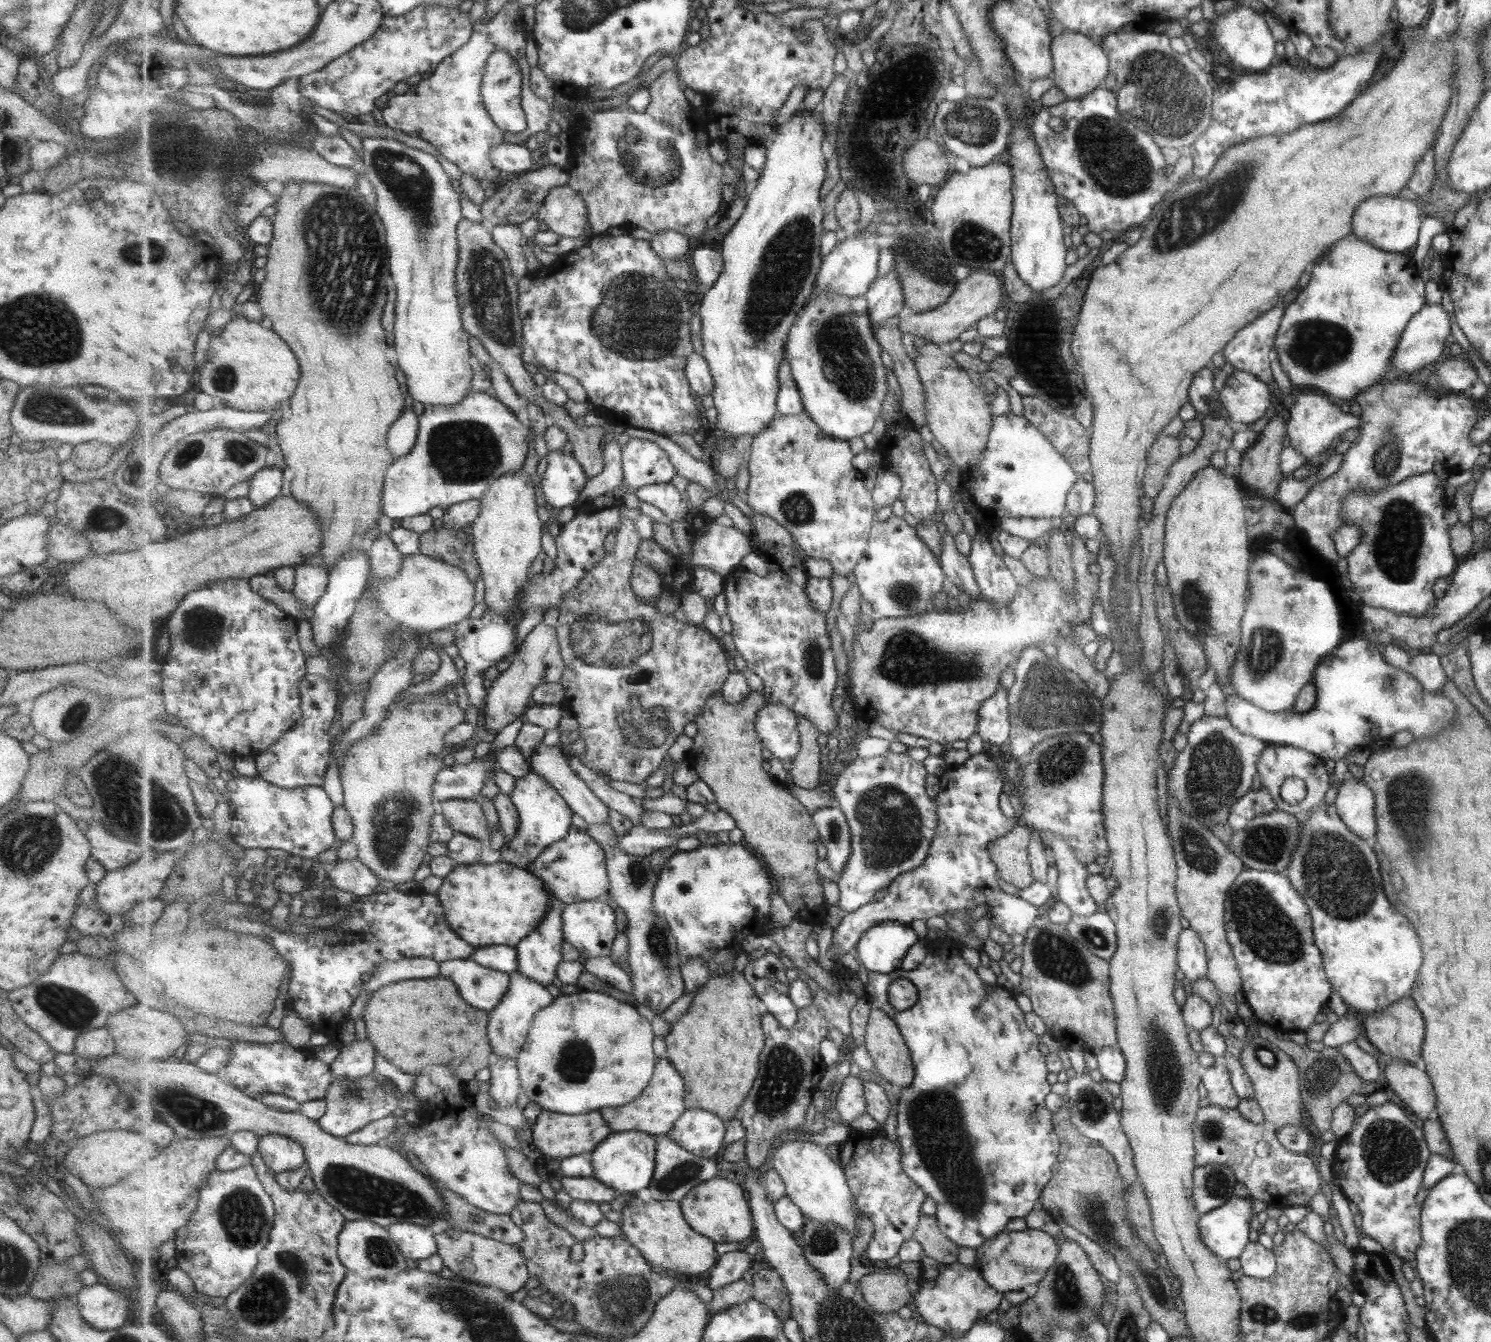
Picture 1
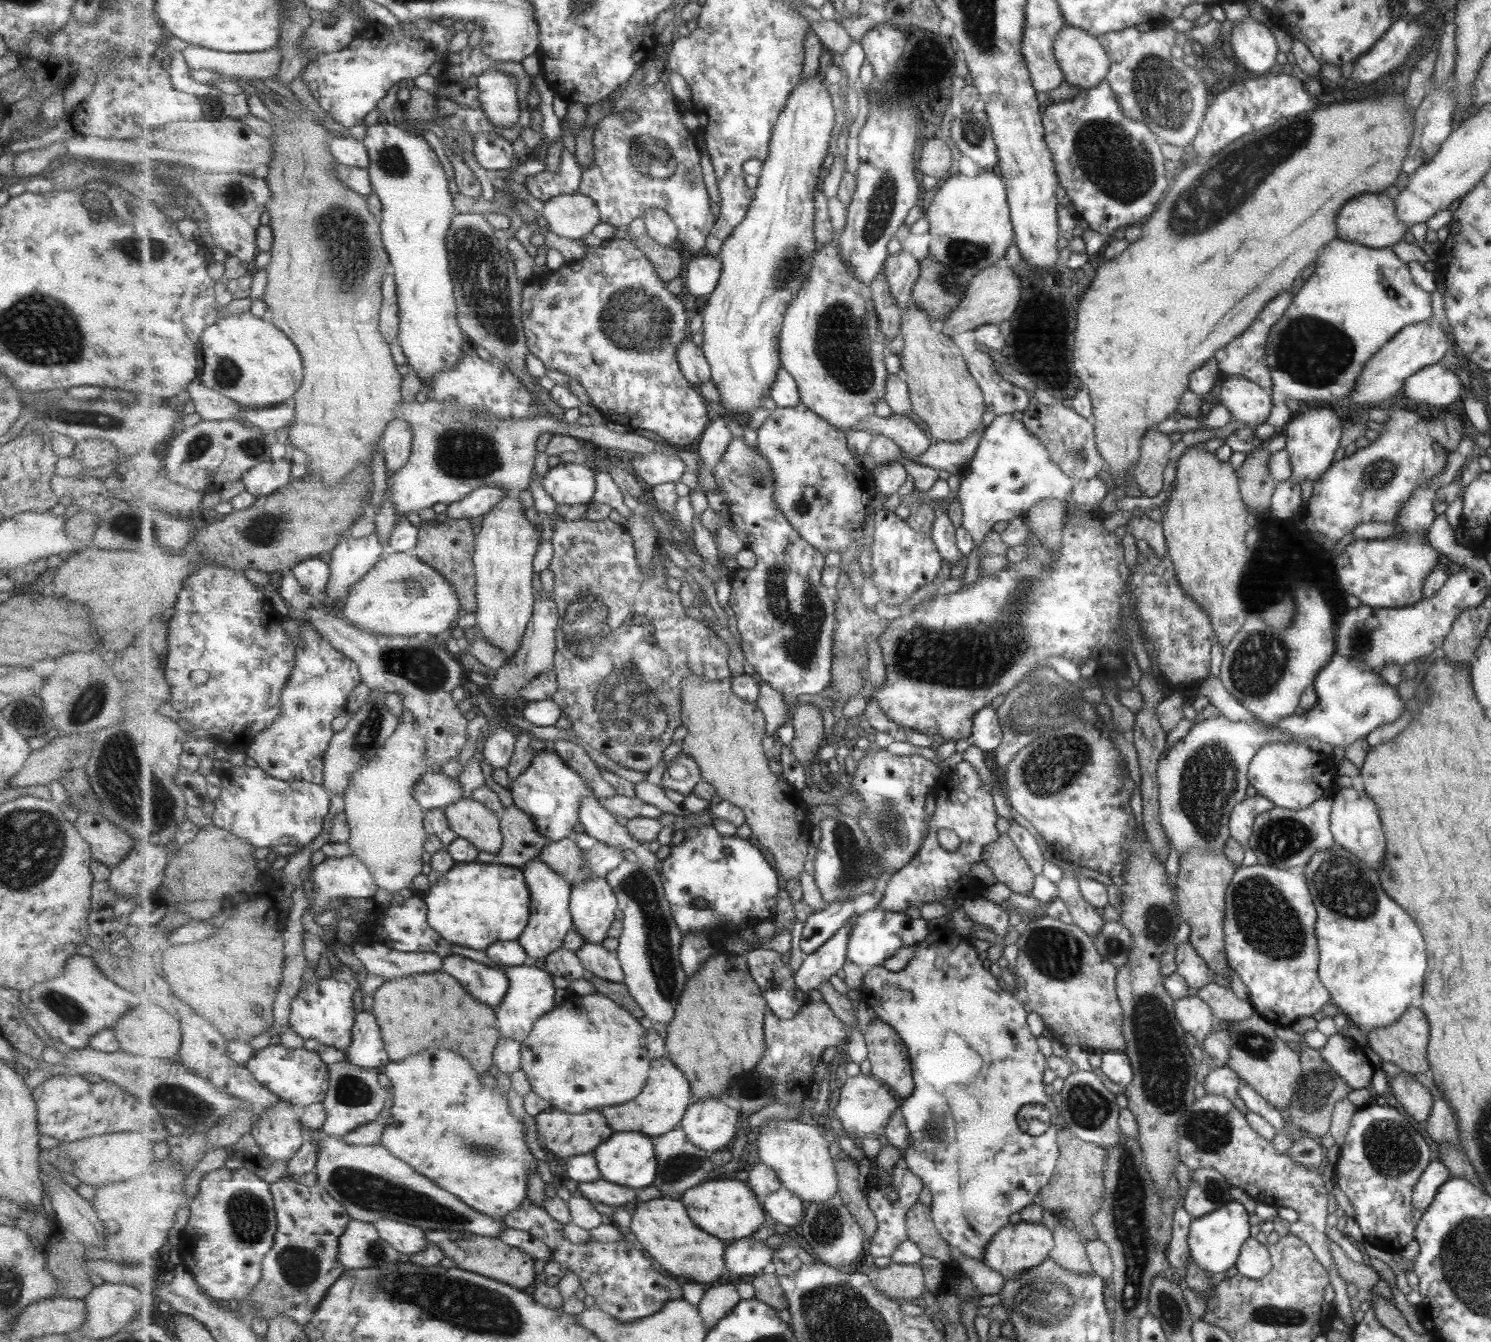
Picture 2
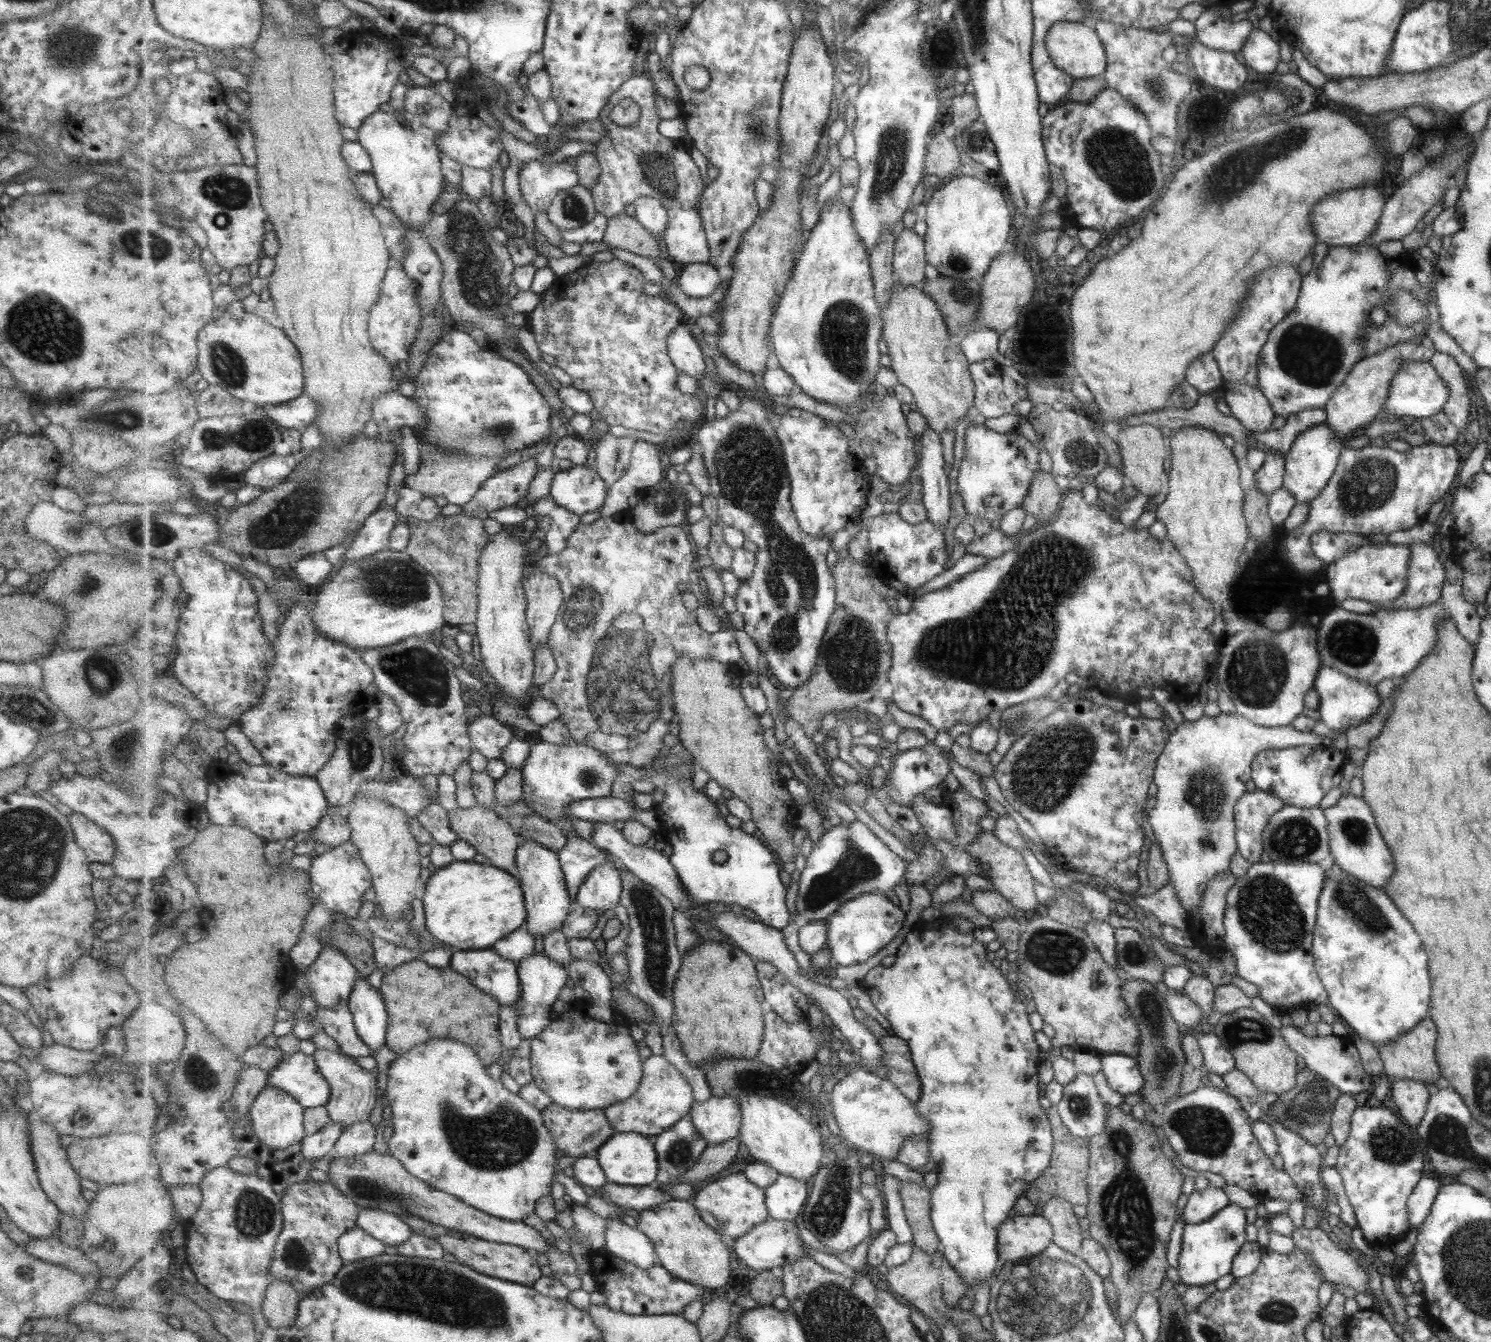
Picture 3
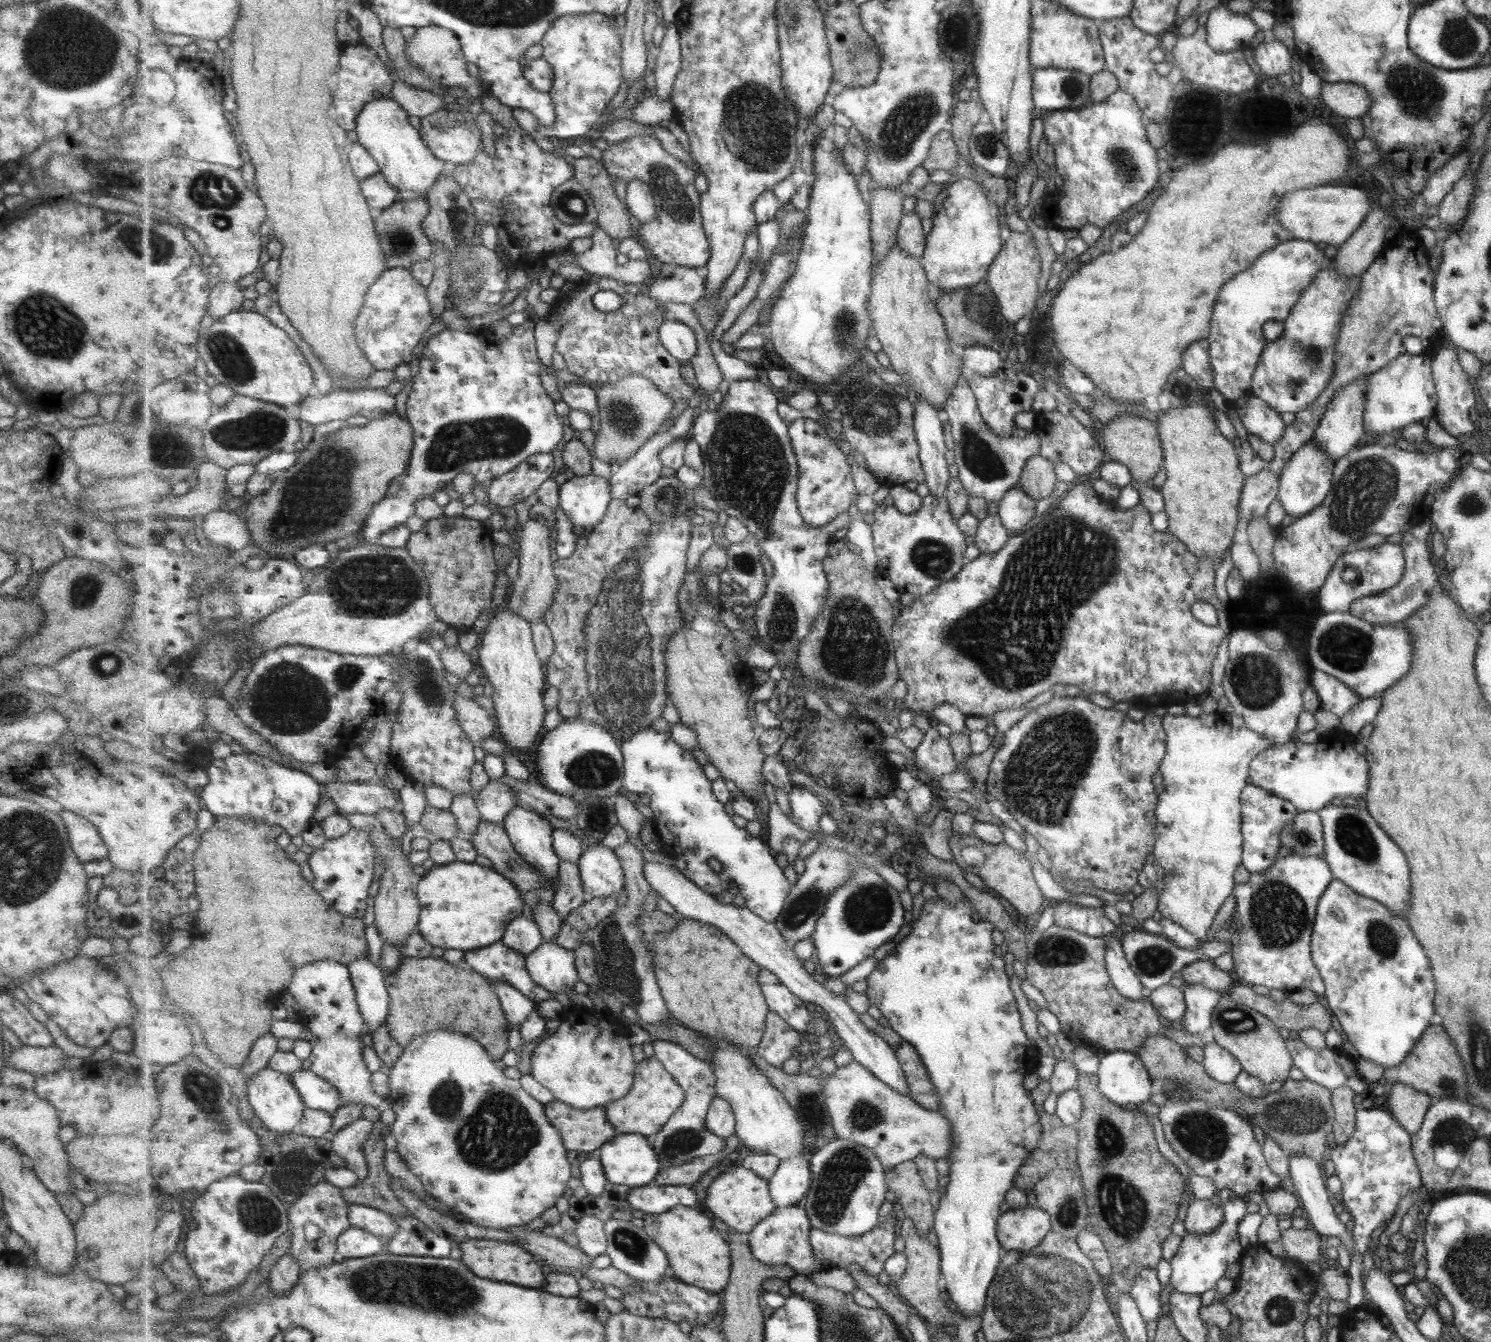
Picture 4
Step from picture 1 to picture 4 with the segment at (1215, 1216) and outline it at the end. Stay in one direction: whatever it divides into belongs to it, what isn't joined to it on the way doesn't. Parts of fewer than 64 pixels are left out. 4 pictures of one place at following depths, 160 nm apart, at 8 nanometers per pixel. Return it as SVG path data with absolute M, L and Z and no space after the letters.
M1235 1195L1221 1206L1224 1218L1219 1228L1207 1234L1186 1232L1180 1238L1180 1248L1174 1257L1168 1260L1171 1267L1170 1283L1175 1291L1186 1295L1200 1295L1201 1292L1211 1290L1215 1282L1225 1274L1227 1266L1240 1260L1239 1256L1242 1254L1241 1246L1237 1242L1237 1224L1245 1216L1245 1201Z

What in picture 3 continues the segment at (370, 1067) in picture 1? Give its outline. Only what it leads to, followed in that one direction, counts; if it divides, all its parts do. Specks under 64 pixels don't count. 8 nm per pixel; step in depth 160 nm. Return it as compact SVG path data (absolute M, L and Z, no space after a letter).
M359 974L349 1007L357 1032L368 1043L372 1052L379 1052L387 1041L387 1006L380 989L373 989L367 977Z

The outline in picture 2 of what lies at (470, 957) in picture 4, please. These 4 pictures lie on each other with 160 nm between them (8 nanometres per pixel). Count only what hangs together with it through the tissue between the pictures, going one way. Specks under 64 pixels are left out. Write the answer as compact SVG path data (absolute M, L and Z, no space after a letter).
M455 954L444 957L444 960L443 972L453 974L473 998L494 1008L504 1001L510 987L506 968Z

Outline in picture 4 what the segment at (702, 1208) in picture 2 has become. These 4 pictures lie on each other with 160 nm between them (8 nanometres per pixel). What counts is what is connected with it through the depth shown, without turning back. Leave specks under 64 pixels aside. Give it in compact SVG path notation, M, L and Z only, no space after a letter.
M742 1165L739 1166L739 1168L733 1168L733 1170L727 1172L727 1174L723 1174L721 1178L717 1178L717 1180L711 1184L711 1188L709 1188L709 1192L707 1192L706 1195L705 1204L714 1218L722 1220L729 1229L736 1230L747 1236L764 1220L764 1218L773 1214L776 1209L776 1202L772 1199L772 1193L767 1179L763 1179L754 1170L748 1169Z

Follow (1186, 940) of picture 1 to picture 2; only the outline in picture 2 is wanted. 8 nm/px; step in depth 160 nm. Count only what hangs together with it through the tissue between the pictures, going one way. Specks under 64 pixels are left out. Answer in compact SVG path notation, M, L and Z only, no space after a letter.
M1178 942L1173 950L1177 969L1175 973L1186 982L1189 988L1201 988L1212 981L1211 973L1203 959L1195 952L1191 943Z

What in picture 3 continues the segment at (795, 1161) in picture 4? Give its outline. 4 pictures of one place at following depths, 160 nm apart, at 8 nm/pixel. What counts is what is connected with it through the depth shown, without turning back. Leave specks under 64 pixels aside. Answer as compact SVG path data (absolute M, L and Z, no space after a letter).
M781 1174L775 1184L765 1189L770 1217L791 1222L799 1221L810 1191L811 1182Z

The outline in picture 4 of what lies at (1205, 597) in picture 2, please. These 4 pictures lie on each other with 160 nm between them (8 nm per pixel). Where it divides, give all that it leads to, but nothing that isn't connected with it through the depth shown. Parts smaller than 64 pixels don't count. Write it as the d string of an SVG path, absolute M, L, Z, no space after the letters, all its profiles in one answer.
M1200 400L1191 406L1159 410L1156 417L1156 429L1161 446L1164 447L1164 465L1162 467L1165 468L1166 478L1158 491L1163 496L1162 511L1168 520L1166 532L1180 539L1197 558L1208 556L1221 561L1231 546L1231 538L1235 534L1235 528L1238 528L1239 494L1244 487L1243 473L1239 472L1239 468L1237 468L1237 456L1233 452L1233 446L1217 432L1213 418L1203 408L1203 403Z

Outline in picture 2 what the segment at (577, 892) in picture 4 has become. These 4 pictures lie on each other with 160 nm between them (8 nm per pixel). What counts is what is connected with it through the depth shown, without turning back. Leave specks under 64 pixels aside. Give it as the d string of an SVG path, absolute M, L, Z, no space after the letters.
M577 833L572 839L583 850L583 858L585 858L583 864L591 870L594 877L606 877L611 870L615 870L619 864L624 862L625 854L621 848L609 846L586 833Z

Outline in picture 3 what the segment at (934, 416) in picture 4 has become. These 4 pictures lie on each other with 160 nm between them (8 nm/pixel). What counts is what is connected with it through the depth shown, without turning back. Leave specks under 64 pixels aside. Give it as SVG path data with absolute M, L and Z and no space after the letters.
M927 426L923 436L923 454L920 462L923 489L921 499L928 510L928 518L944 529L950 515L949 482L945 475L945 458L941 436Z

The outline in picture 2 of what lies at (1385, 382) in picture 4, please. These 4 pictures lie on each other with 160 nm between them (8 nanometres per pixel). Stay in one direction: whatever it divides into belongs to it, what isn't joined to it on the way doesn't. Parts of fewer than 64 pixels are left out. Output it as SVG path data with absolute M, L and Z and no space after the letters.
M1440 363L1425 366L1403 382L1401 394L1413 404L1446 408L1461 392L1458 377Z

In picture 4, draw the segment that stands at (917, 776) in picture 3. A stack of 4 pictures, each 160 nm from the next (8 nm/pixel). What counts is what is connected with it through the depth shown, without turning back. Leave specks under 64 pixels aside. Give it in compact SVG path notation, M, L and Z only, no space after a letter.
M930 727L923 742L914 751L914 764L923 773L923 779L935 782L937 776L951 774L957 769L955 755L952 753L948 738L939 734L937 729Z

